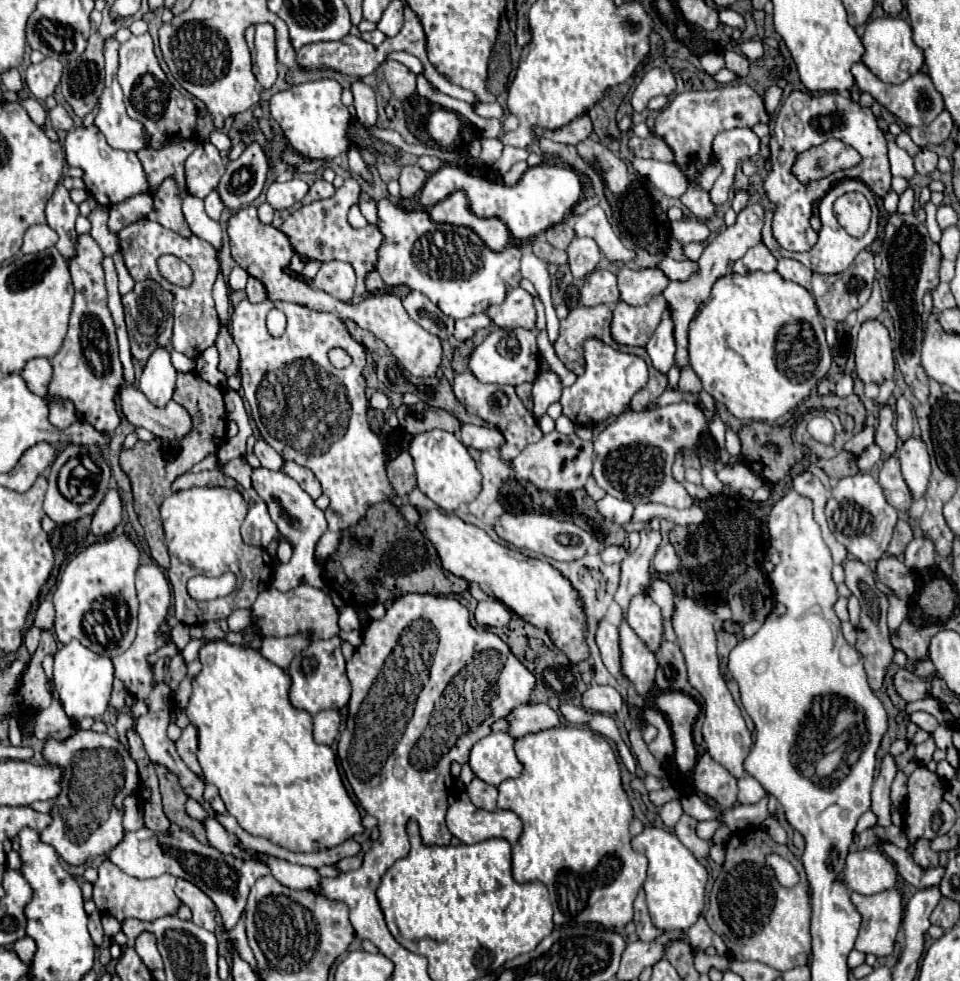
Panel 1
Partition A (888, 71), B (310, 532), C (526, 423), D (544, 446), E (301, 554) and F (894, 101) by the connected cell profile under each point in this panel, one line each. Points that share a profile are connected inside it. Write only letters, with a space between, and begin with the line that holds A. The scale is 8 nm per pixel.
A
B E
C
D
F

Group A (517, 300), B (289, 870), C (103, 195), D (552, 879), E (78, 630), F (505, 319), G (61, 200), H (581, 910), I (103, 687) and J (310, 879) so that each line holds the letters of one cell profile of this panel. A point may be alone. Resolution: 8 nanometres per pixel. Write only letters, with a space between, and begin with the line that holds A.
A F
B J
C
D H
E
G
I

